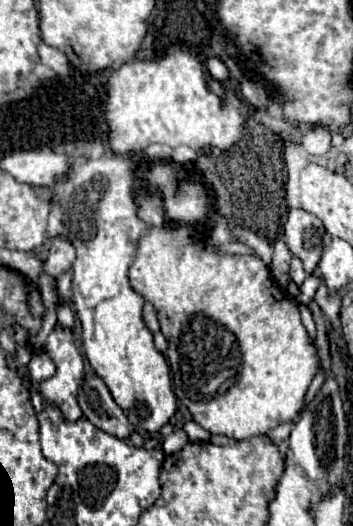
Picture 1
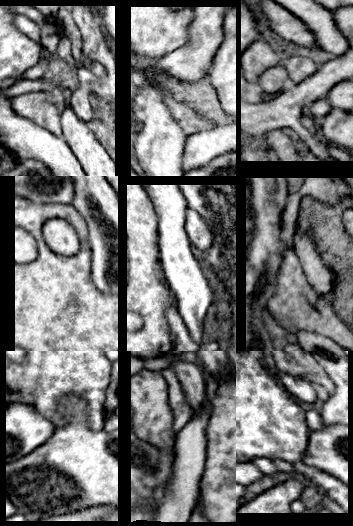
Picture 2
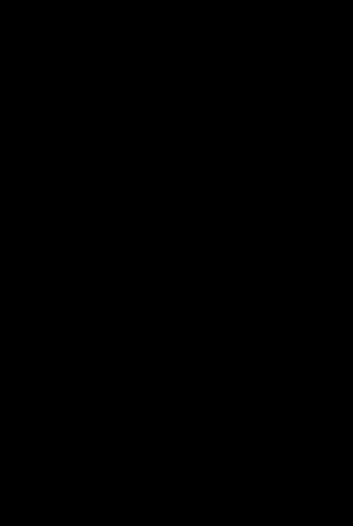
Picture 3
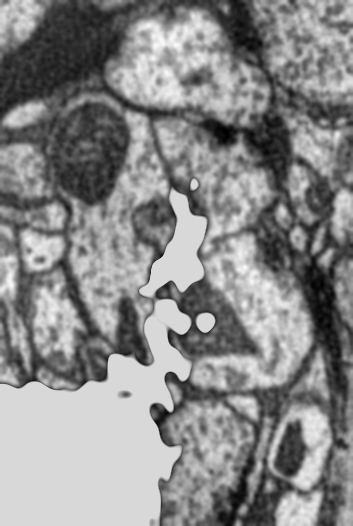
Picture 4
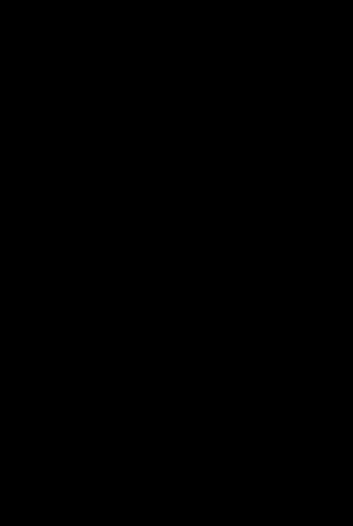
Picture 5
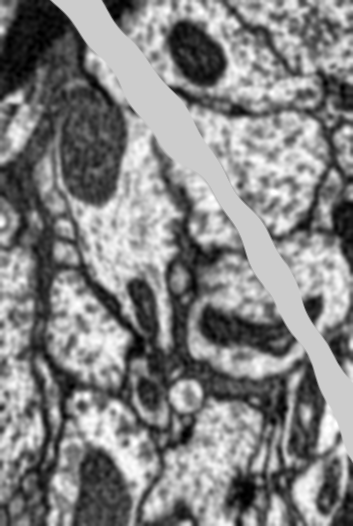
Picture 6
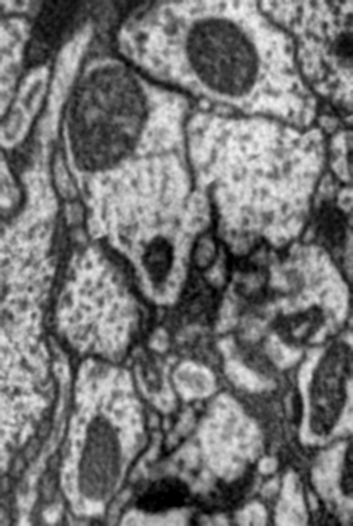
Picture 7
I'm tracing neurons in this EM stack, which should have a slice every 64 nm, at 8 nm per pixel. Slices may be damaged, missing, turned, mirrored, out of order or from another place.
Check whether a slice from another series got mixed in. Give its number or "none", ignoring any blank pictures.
2

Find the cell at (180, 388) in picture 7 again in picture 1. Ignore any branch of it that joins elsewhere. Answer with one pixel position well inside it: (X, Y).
(175, 442)

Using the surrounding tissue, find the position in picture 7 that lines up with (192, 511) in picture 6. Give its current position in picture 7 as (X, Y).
(182, 499)

